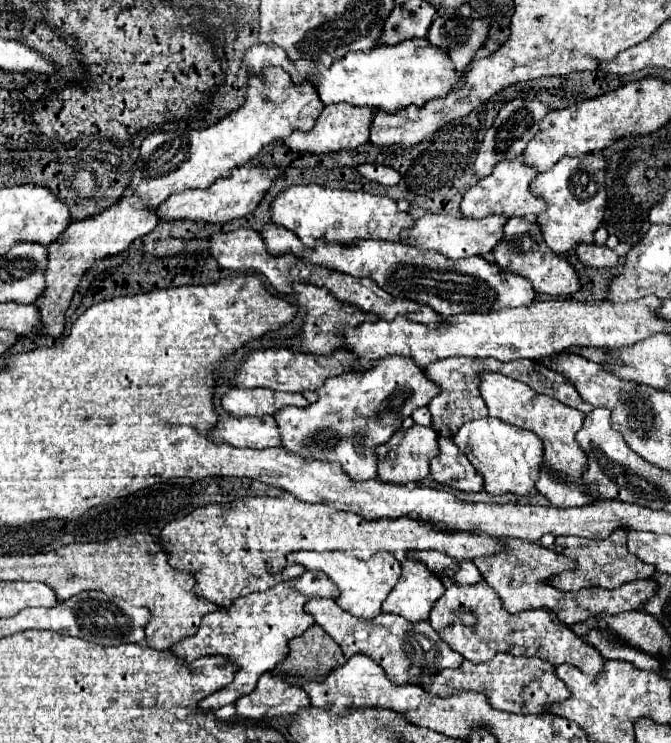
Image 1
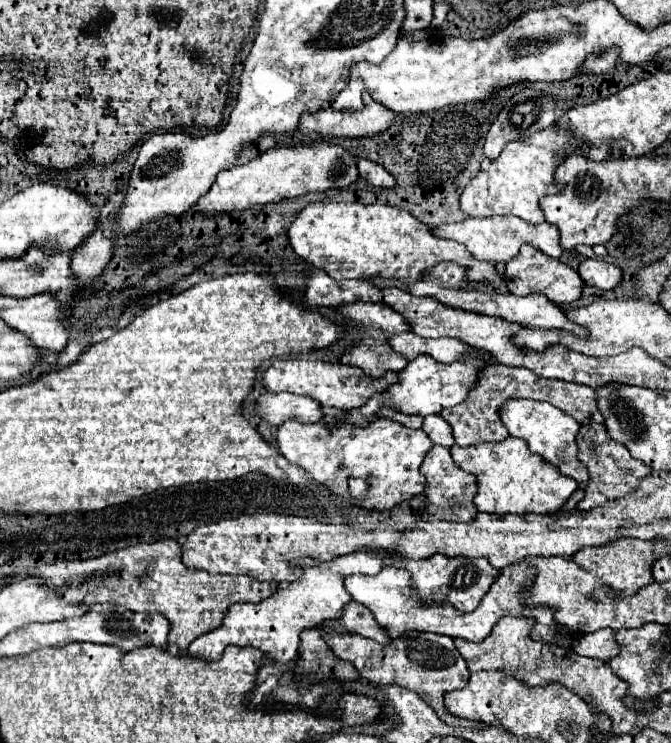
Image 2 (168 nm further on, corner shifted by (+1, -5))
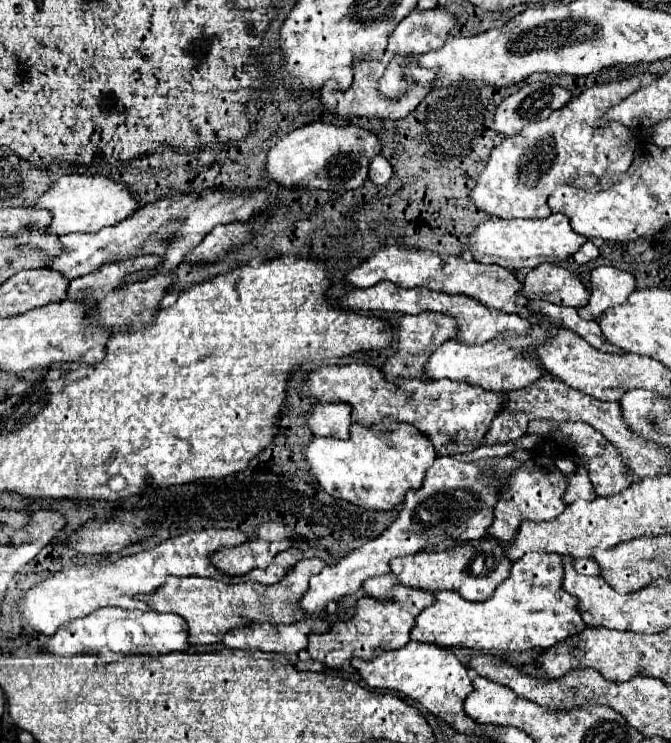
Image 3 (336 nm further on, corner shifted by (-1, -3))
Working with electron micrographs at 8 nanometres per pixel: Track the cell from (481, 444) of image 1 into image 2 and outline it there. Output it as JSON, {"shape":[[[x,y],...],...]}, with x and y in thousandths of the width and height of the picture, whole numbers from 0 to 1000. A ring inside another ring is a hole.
{"shape":[[[753,590],[747,595],[714,595],[696,603],[681,598],[672,600],[675,619],[693,635],[711,641],[708,681],[714,689],[729,692],[824,692],[845,670],[860,659],[860,649],[833,638],[818,622],[791,611],[776,590]]]}

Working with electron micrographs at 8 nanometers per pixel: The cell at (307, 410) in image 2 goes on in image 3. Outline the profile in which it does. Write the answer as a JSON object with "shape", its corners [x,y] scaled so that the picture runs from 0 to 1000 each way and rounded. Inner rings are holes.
{"shape":[[[472,544],[466,557],[458,560],[458,568],[469,587],[499,587],[517,592],[526,568],[523,549],[520,544]]]}

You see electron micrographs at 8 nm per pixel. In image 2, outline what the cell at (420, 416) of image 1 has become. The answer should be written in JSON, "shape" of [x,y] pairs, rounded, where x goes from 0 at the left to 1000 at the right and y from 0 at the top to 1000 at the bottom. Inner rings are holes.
{"shape":[[[642,557],[642,560],[630,563],[630,579],[639,584],[639,590],[648,598],[660,598],[663,603],[672,603],[678,598],[669,571],[657,560],[651,560],[651,557]]]}

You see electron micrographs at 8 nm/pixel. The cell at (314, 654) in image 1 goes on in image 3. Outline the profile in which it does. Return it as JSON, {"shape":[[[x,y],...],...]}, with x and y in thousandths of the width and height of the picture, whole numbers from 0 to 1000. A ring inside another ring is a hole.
{"shape":[[[592,786],[580,799],[577,808],[559,808],[556,802],[541,802],[532,810],[529,826],[514,834],[502,837],[490,851],[484,853],[463,853],[458,878],[466,888],[484,894],[487,899],[517,899],[523,886],[538,888],[556,888],[559,875],[592,875],[610,864],[610,851],[618,840],[618,832],[624,824],[636,816],[642,816],[648,805],[639,797],[610,791],[601,786]]]}

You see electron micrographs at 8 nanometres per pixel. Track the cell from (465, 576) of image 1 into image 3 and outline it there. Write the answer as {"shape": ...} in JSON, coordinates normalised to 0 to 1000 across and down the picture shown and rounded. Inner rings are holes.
{"shape":[[[702,727],[675,732],[666,740],[657,743],[624,743],[604,751],[583,754],[583,767],[592,773],[592,781],[604,789],[615,789],[633,797],[654,797],[654,794],[678,794],[693,808],[720,810],[729,808],[738,797],[738,791],[759,778],[765,756],[753,748],[753,738],[747,738],[738,727]]]}

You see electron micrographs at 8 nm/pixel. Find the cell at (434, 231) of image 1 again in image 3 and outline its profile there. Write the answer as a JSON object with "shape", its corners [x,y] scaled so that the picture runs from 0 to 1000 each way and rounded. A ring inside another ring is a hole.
{"shape":[[[821,288],[818,293],[809,296],[732,293],[723,301],[711,304],[705,318],[699,318],[699,336],[717,355],[747,355],[756,363],[770,363],[770,361],[800,361],[803,355],[812,353],[827,355],[845,350],[872,326],[875,320],[854,312],[848,296],[842,296],[842,291],[836,288]]]}

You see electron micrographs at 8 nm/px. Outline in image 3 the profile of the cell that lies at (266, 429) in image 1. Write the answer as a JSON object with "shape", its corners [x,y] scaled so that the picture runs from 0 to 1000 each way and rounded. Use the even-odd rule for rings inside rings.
{"shape":[[[529,568],[523,573],[520,592],[472,590],[469,587],[461,595],[461,600],[455,603],[455,616],[463,627],[463,635],[472,641],[475,651],[481,654],[481,659],[487,665],[508,670],[508,673],[517,673],[517,676],[526,676],[526,678],[547,684],[547,686],[583,686],[601,676],[607,659],[621,659],[630,651],[633,635],[645,624],[651,611],[645,608],[645,598],[639,598],[639,592],[633,592],[633,587],[618,581],[618,576],[613,571],[595,571],[583,581],[568,584],[568,579],[562,579],[562,576],[547,579]]]}

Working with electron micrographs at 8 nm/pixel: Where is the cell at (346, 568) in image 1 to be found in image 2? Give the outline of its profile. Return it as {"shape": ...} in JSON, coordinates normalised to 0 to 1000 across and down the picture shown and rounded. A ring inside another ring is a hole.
{"shape":[[[762,759],[750,764],[747,775],[735,783],[729,797],[720,802],[717,813],[705,824],[684,824],[672,813],[639,813],[624,808],[610,794],[610,773],[604,764],[589,762],[571,762],[571,767],[559,775],[541,775],[541,773],[523,773],[514,775],[514,791],[526,802],[532,813],[541,813],[553,821],[562,840],[580,853],[580,859],[592,859],[607,848],[627,848],[627,851],[648,851],[663,853],[672,859],[693,859],[702,864],[714,864],[726,859],[735,840],[747,829],[788,829],[797,832],[800,840],[794,843],[794,859],[806,864],[824,864],[824,859],[836,851],[833,843],[824,834],[824,821],[812,816],[779,816],[776,810],[776,794],[791,786],[791,764],[785,759]]]}

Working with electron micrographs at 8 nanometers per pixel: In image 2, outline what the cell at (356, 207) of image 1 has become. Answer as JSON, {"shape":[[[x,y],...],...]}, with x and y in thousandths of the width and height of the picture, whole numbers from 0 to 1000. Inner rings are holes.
{"shape":[[[466,272],[443,285],[440,296],[428,307],[428,318],[446,347],[469,361],[481,361],[502,380],[556,369],[618,380],[627,374],[627,366],[636,363],[636,358],[672,350],[699,361],[696,374],[735,380],[741,390],[756,390],[735,355],[702,347],[702,342],[696,342],[693,331],[684,326],[648,320],[630,299],[580,275]]]}

